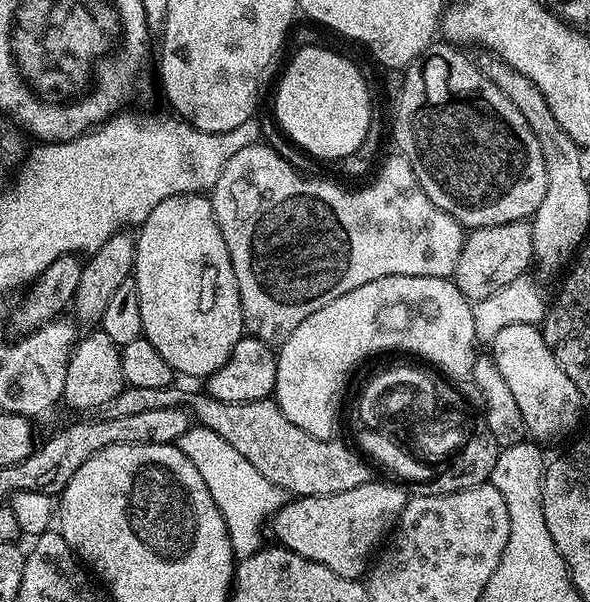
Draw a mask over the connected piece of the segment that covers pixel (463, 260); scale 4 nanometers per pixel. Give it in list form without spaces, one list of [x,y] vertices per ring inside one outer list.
[[[529,222],[476,227],[462,240],[460,261],[452,279],[466,294],[467,299],[477,301],[496,293],[496,289],[504,289],[504,285],[516,281],[516,277],[527,274],[534,262],[532,229]]]

